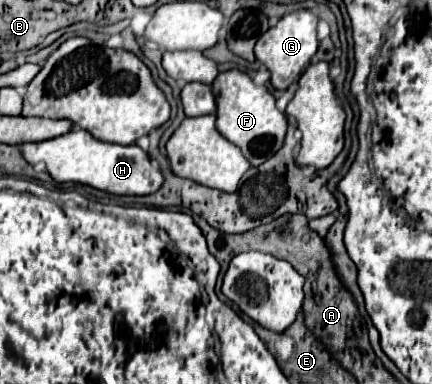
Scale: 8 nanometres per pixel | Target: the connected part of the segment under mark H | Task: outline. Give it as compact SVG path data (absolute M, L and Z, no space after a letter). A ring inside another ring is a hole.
M76 128L68 134L62 134L52 140L24 144L22 146L24 158L34 166L38 162L46 164L46 170L56 182L78 182L88 184L92 188L110 192L110 194L136 194L146 196L154 194L164 184L164 174L160 168L154 168L150 156L136 144L122 146L110 144L104 140L94 138L82 128Z

